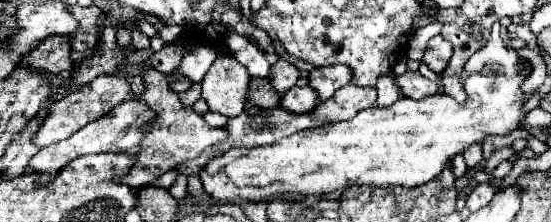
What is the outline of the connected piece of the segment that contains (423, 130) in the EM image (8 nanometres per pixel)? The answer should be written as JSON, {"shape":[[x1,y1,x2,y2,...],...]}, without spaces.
{"shape":[[499,24,493,26,491,38,487,44,475,52,475,56,469,58,463,70,463,86,469,94,465,104,455,102,447,94,435,94,429,100,411,100,411,98,399,98,395,104,387,108,367,108,359,112,355,118,337,122,337,124,325,124,317,128,301,130,289,138,281,138,275,144,267,146,255,146,255,148,231,148,229,152,221,156,213,156,207,166,199,172,199,178,203,182,203,190,219,200,229,204,243,204,243,202,271,202,275,198,305,198,305,196,323,196,331,194,341,188,351,186,421,186,439,172,455,158,455,154,469,148,473,142,483,142,491,134,509,134,515,130,523,120,523,90,519,88,525,80,523,68,519,68,517,60,519,54,513,48,503,46,499,38]]}

